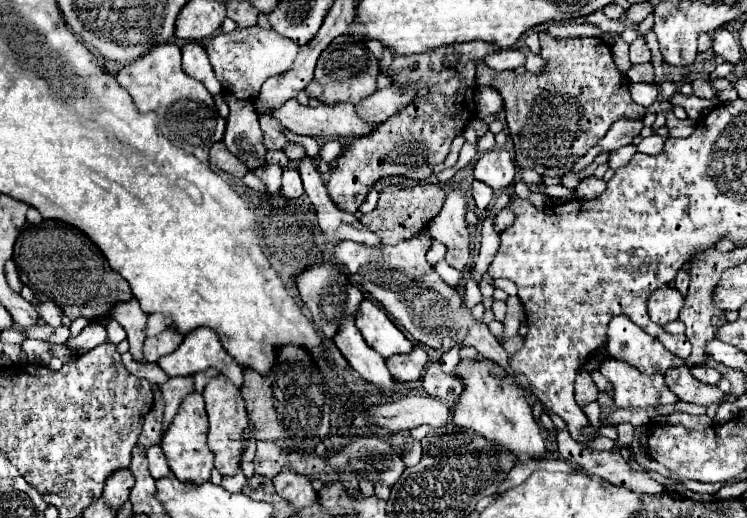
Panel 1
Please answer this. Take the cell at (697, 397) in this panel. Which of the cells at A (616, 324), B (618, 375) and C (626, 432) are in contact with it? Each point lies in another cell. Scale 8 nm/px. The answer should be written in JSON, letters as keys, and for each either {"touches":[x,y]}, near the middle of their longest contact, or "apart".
{"A":{"touches":[674,367]},"B":{"touches":[670,389]},"C":"apart"}

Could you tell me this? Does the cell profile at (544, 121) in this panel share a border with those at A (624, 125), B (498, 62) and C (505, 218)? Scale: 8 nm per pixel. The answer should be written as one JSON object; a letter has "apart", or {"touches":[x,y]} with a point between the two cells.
{"A":{"touches":[604,135]},"B":{"touches":[496,69]},"C":"apart"}

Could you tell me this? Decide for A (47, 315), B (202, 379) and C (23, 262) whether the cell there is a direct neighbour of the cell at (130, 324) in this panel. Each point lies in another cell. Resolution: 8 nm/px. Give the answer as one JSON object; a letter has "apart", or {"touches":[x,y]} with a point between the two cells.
{"A":"apart","B":"apart","C":{"touches":[118,302]}}

